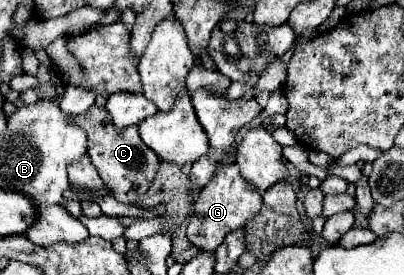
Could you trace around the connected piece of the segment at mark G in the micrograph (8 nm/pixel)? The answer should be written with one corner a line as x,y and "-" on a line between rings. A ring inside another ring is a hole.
228,164
200,190
186,236
194,246
206,252
214,252
222,244
228,232
236,228
244,228
246,222
260,212
260,208
262,208
262,196
240,176
236,164

